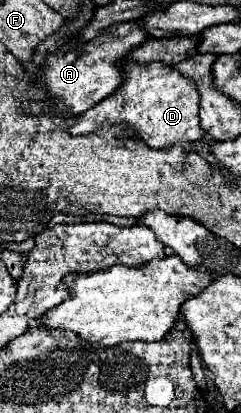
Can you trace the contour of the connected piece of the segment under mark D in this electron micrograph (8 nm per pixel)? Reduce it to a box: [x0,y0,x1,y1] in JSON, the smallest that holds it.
[70,61,204,149]

